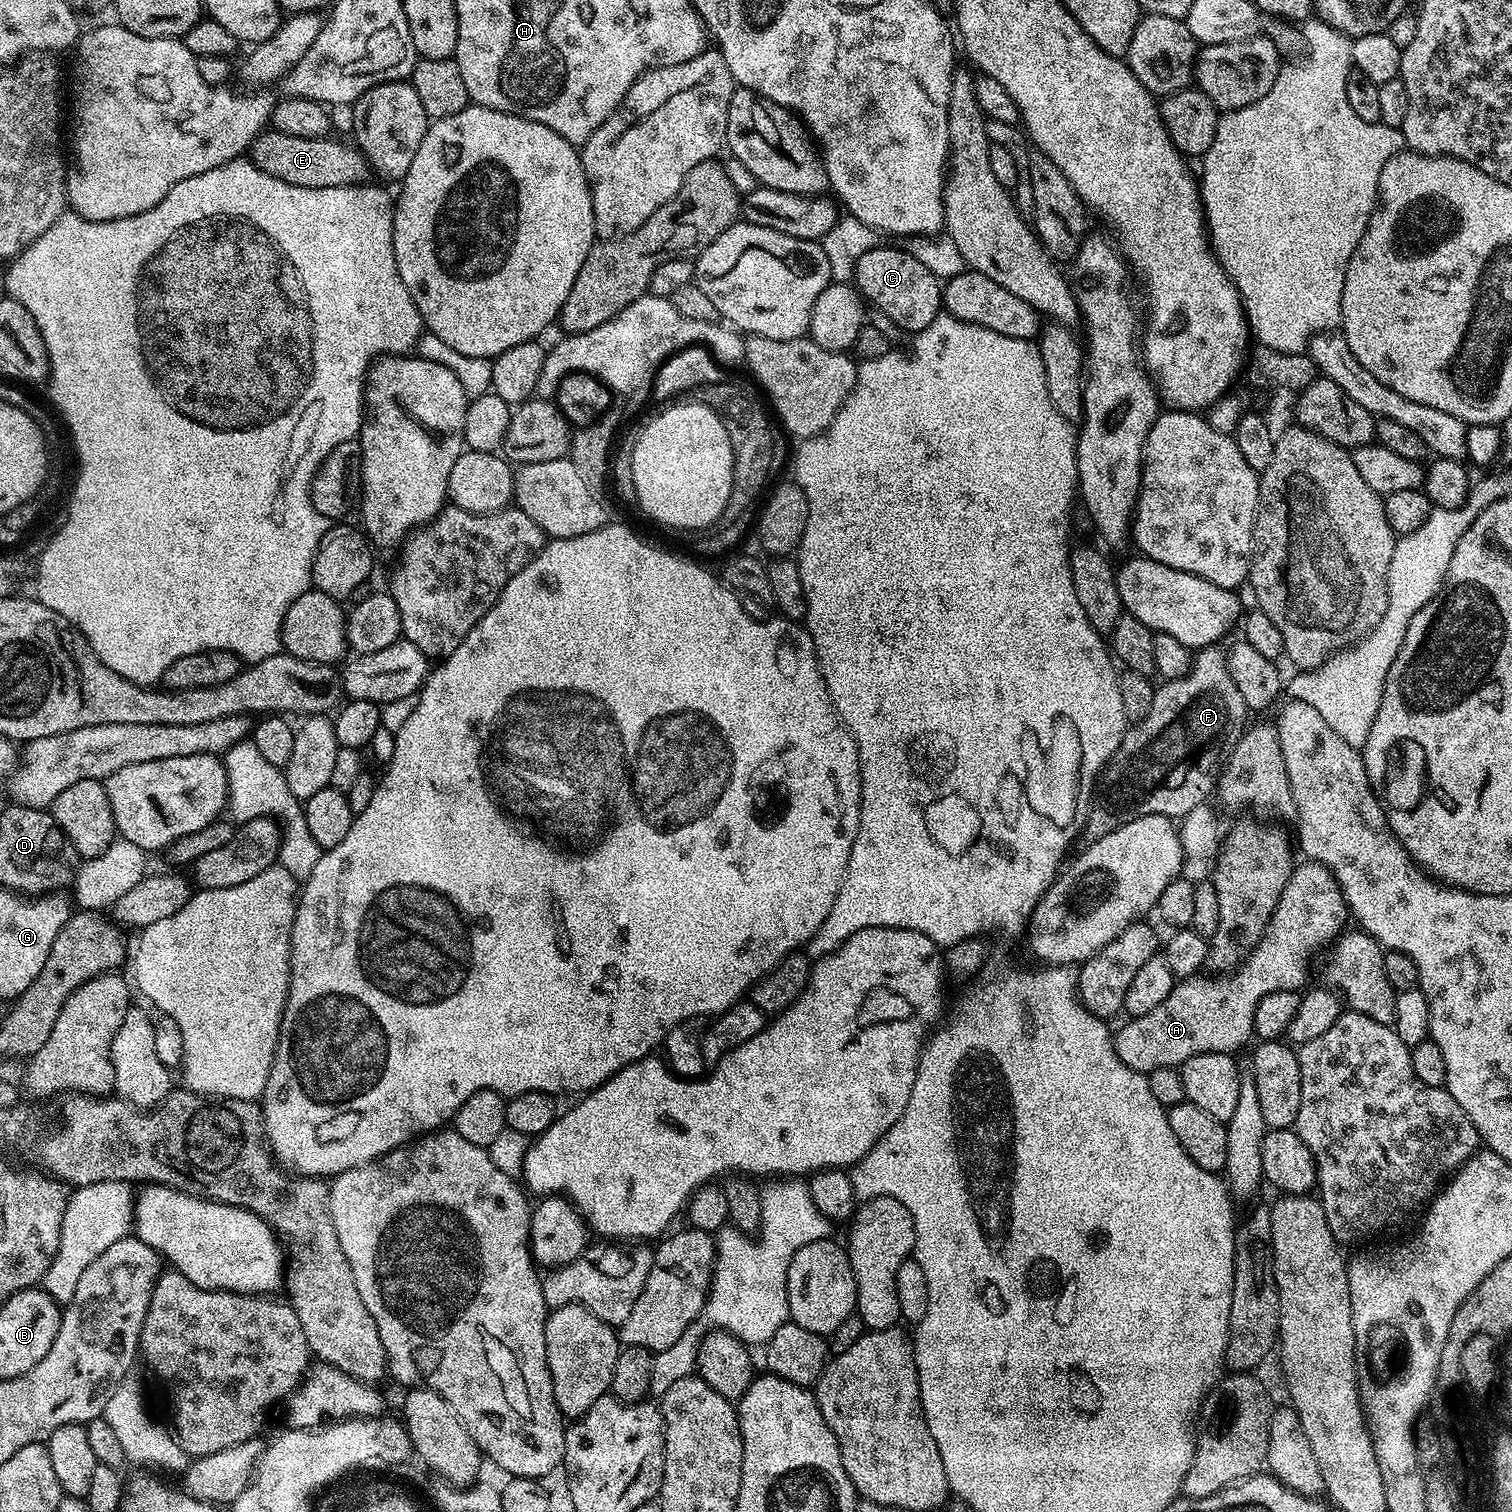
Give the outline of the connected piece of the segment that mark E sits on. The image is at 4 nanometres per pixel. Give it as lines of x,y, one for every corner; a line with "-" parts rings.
265,130
252,142
250,159
266,174
286,182
290,186
302,186
303,188
337,188
338,186
360,186
370,176
368,160
360,153
360,149
351,143
343,144
333,138
294,138
294,134
282,134
275,130

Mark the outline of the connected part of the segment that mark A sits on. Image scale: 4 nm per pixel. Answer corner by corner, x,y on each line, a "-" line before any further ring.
1303,862
1304,864
1297,863
1292,869
1292,876
1286,882
1286,886
1280,895
1278,906
1274,910
1274,914
1268,923
1268,929
1264,932
1264,936
1258,942
1258,946
1254,951
1244,959
1244,963
1236,969
1235,972
1227,974
1197,974
1189,976
1187,980
1179,981
1170,990
1170,994
1166,994
1163,1000
1155,1010
1150,1010
1150,1014
1142,1014
1141,1016
1133,1016
1124,1024
1120,1029
1115,1029
1114,1043
1116,1046
1116,1053
1118,1058
1122,1060
1125,1066
1135,1072
1143,1072
1145,1074
1158,1070
1159,1068
1174,1068
1179,1069
1180,1065
1185,1064
1188,1059
1198,1054
1206,1054
1207,1052
1226,1052
1229,1054
1239,1053
1239,1048
1247,1042
1248,1039
1253,1039
1254,1033
1252,1027
1254,1026
1254,1010
1258,1010
1258,1002
1262,1002
1262,998
1266,998
1266,994
1274,994
1278,990
1290,990
1291,992
1300,992
1301,989
1309,983
1308,980
1308,967
1312,964
1312,955
1321,948
1327,949
1329,945
1335,941
1336,937
1341,935
1349,927
1350,913
1348,910
1348,903
1342,894
1342,890
1338,886
1338,882
1334,878
1334,874
1330,874
1330,870
1326,866
1317,864
1315,862

